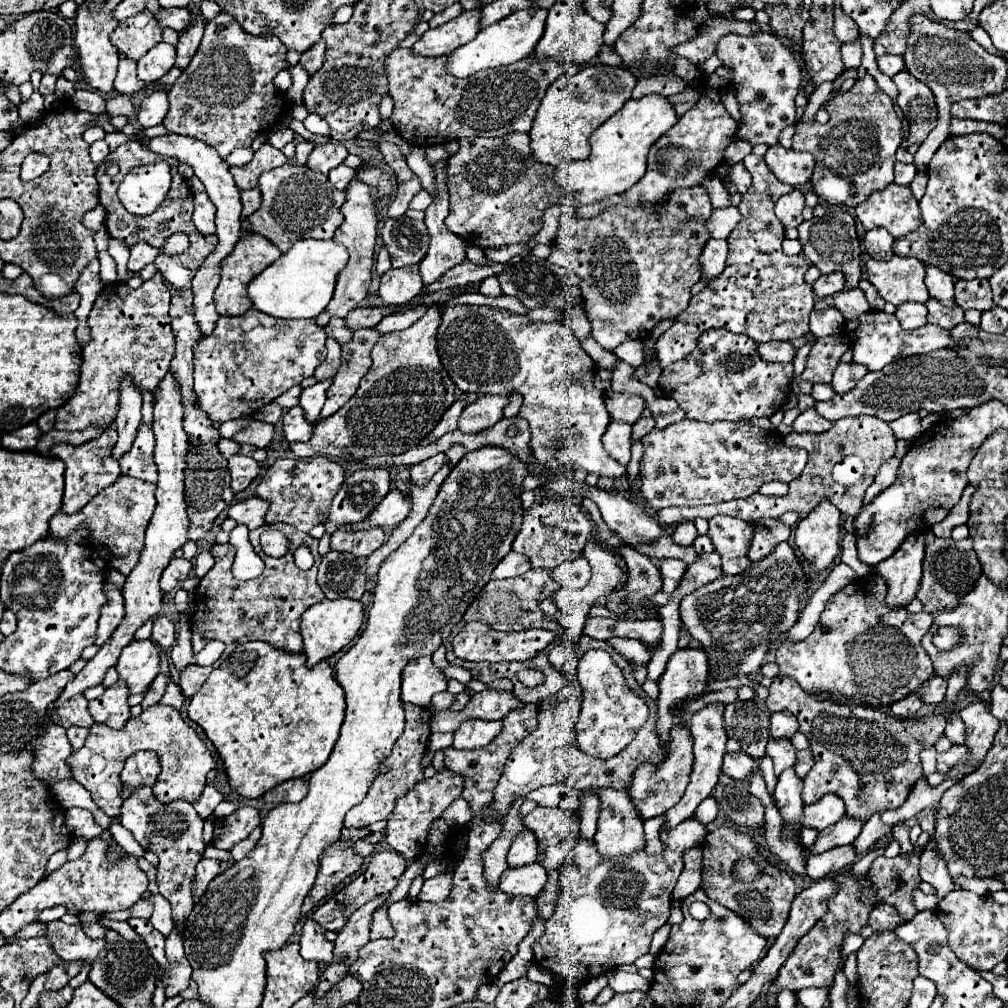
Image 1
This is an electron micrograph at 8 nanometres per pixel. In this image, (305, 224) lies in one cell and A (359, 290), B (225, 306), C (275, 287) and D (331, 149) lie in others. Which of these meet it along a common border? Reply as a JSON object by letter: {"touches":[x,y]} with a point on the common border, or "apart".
{"A":{"touches":[341,214]},"B":{"touches":[269,240]},"C":{"touches":[306,239]},"D":{"touches":[316,170]}}

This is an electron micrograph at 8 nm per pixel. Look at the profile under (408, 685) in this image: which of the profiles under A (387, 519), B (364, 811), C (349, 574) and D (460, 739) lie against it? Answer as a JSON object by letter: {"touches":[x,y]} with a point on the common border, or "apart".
{"A":"apart","B":{"touches":[414,704]},"C":"apart","D":"apart"}

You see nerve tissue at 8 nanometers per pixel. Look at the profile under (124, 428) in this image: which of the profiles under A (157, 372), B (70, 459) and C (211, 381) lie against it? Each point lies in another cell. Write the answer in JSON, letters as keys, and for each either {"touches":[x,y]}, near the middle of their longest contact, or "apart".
{"A":{"touches":[120,394]},"B":{"touches":[114,445]},"C":"apart"}

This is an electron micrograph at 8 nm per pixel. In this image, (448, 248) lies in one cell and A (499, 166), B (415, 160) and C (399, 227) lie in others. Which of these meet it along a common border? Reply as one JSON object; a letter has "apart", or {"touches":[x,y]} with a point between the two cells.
{"A":{"touches":[448,208]},"B":{"touches":[435,180]},"C":{"touches":[428,240]}}

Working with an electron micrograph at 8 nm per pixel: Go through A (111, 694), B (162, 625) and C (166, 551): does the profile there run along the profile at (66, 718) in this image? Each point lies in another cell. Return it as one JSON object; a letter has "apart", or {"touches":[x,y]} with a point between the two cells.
{"A":{"touches":[90,712]},"B":"apart","C":{"touches":[63,703]}}

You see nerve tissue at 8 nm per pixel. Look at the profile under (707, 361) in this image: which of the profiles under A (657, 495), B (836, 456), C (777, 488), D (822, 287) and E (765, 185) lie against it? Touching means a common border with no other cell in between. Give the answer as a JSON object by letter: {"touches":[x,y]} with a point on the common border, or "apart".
{"A":{"touches":[713,421]},"B":"apart","C":"apart","D":"apart","E":{"touches":[708,330]}}

